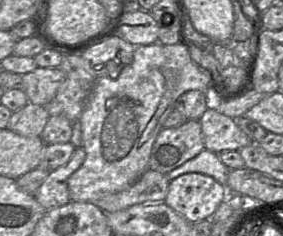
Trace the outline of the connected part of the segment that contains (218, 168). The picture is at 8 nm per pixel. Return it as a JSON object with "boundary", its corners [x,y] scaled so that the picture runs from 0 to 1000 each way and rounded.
{"boundary":[[[717,631],[686,669],[590,733],[590,754],[608,767],[643,737],[693,729],[735,742],[799,792],[809,725],[770,653]]]}

